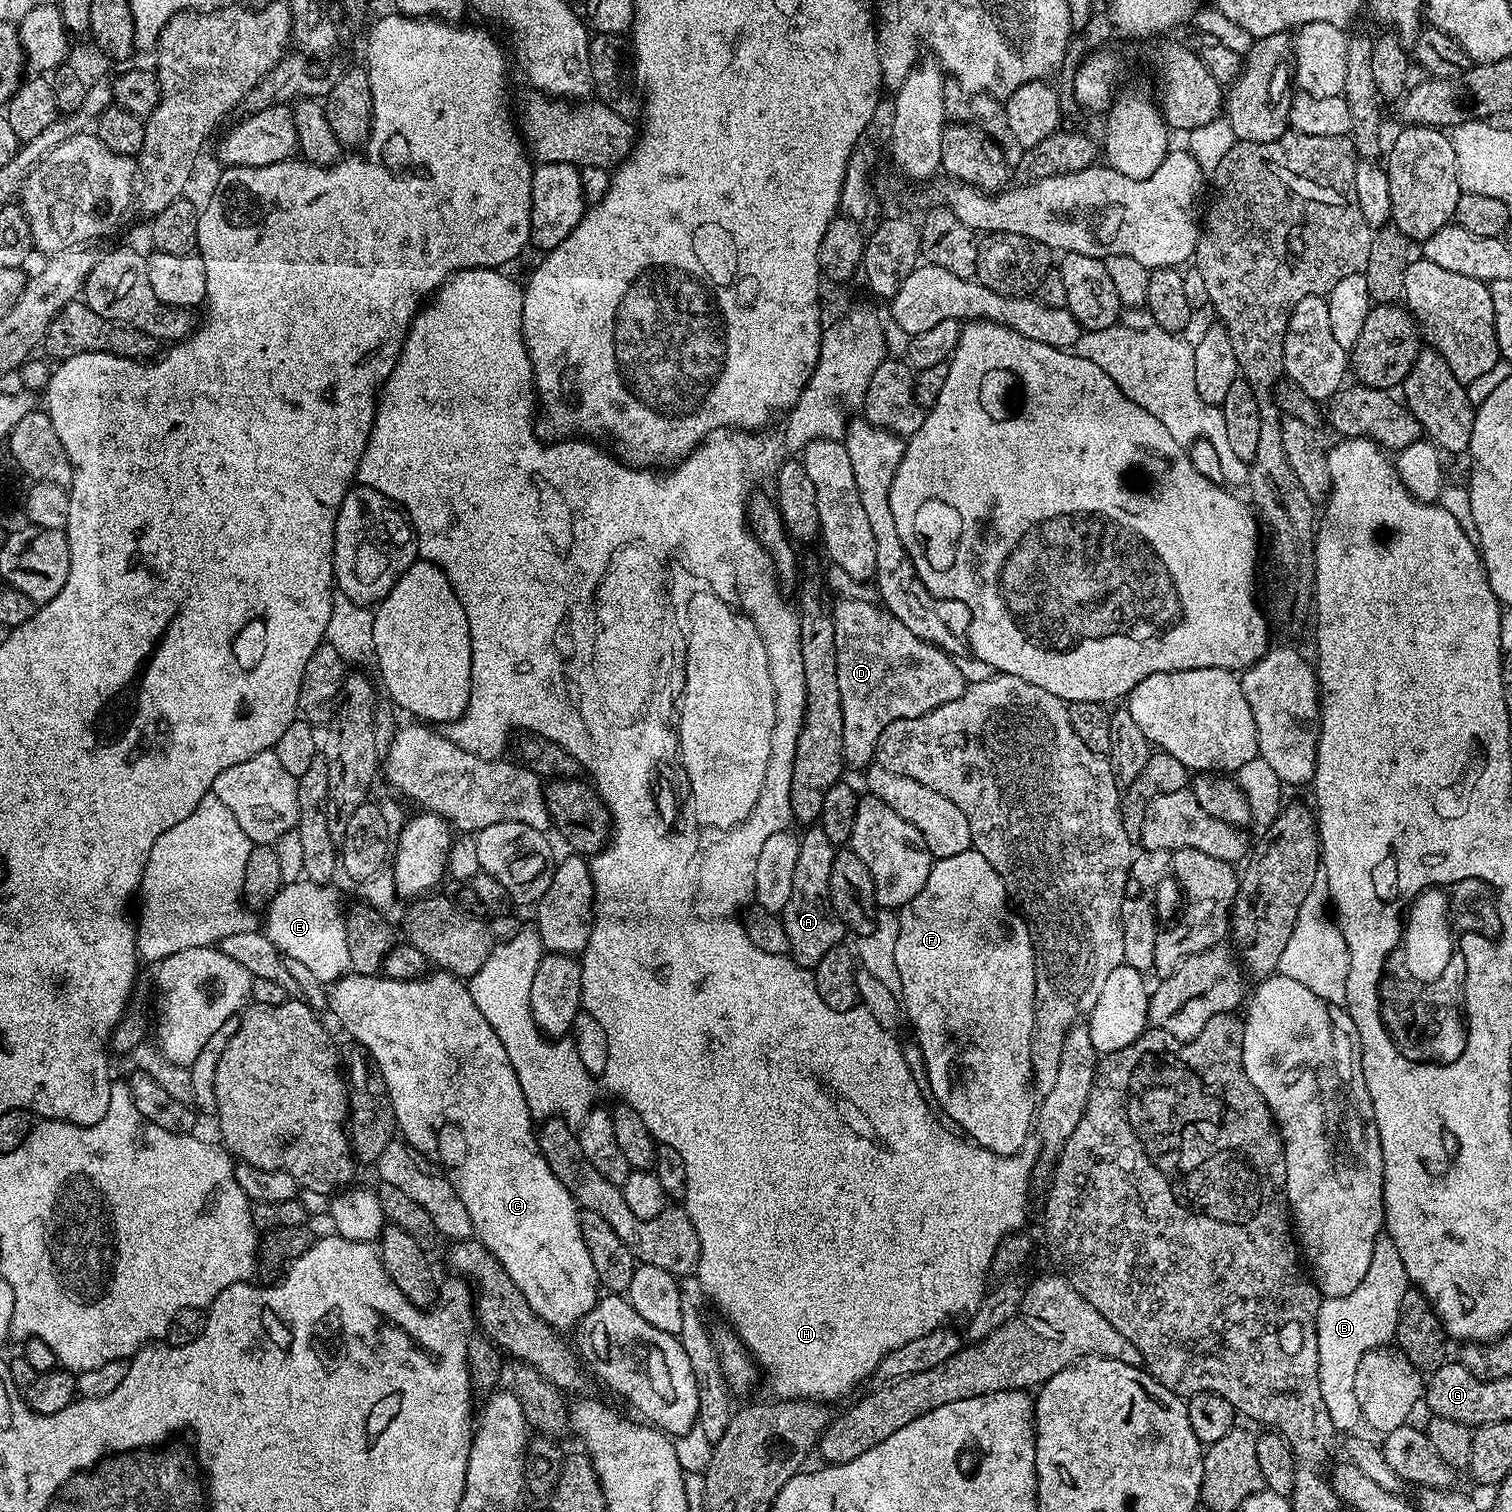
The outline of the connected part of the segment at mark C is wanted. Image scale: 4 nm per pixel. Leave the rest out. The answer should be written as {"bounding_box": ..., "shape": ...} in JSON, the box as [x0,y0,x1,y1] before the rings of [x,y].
{"bounding_box":[330,970,601,1330],"shape":[[[443,970],[429,971],[428,975],[418,980],[390,980],[383,975],[358,976],[345,974],[335,981],[330,988],[330,1012],[336,1015],[336,1020],[373,1056],[374,1067],[384,1080],[383,1091],[388,1092],[390,1106],[396,1115],[396,1127],[405,1144],[421,1157],[429,1156],[437,1160],[446,1173],[448,1180],[454,1186],[458,1198],[462,1198],[462,1206],[466,1206],[466,1214],[470,1214],[470,1222],[475,1239],[496,1255],[496,1261],[514,1278],[514,1286],[522,1290],[526,1302],[530,1302],[530,1310],[538,1314],[550,1327],[557,1330],[575,1329],[585,1314],[587,1314],[598,1299],[601,1291],[600,1280],[596,1277],[594,1262],[590,1262],[590,1250],[586,1250],[586,1242],[580,1233],[580,1212],[576,1200],[554,1178],[544,1155],[540,1153],[538,1128],[534,1123],[532,1111],[526,1106],[526,1094],[522,1094],[522,1086],[518,1082],[518,1074],[514,1066],[510,1066],[510,1054],[506,1054],[506,1046],[494,1034],[494,1026],[482,1018],[482,1010],[474,1006],[474,998],[470,994],[468,984],[461,977],[454,976]]]}

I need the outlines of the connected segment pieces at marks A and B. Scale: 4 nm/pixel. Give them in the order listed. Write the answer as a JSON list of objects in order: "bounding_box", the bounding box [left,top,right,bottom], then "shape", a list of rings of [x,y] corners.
[{"bounding_box":[782,826,846,970],"shape":[[[808,826],[803,831],[798,846],[798,863],[794,865],[794,886],[790,886],[790,898],[786,898],[782,919],[793,962],[812,970],[831,948],[845,943],[846,929],[828,902],[830,866],[834,866],[837,845],[826,838],[819,826]]]},{"bounding_box":[1316,1234,1410,1433],"shape":[[[1381,1234],[1374,1242],[1374,1254],[1370,1258],[1370,1270],[1366,1270],[1366,1278],[1358,1286],[1358,1290],[1350,1290],[1342,1298],[1321,1299],[1316,1333],[1318,1334],[1318,1378],[1322,1386],[1322,1398],[1326,1401],[1326,1410],[1330,1410],[1330,1422],[1334,1422],[1337,1433],[1352,1432],[1361,1427],[1362,1417],[1358,1398],[1354,1398],[1354,1373],[1358,1371],[1358,1362],[1362,1362],[1362,1354],[1375,1348],[1391,1345],[1396,1339],[1398,1326],[1398,1306],[1402,1306],[1402,1294],[1410,1290],[1410,1281],[1406,1274],[1406,1266],[1402,1266],[1402,1258],[1398,1254],[1398,1246],[1394,1246],[1394,1238]]]}]

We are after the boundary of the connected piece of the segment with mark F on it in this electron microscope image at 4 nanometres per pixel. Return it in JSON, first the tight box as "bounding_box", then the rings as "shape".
{"bounding_box":[894,847,1038,1156],"shape":[[[973,847],[966,849],[962,854],[936,860],[930,870],[930,878],[926,878],[926,886],[918,890],[916,897],[906,907],[899,909],[898,915],[900,925],[898,940],[894,945],[894,957],[895,965],[898,966],[898,978],[902,982],[899,999],[902,1001],[903,1015],[905,1012],[912,1023],[912,1032],[916,1035],[920,1056],[924,1059],[924,1076],[928,1079],[929,1088],[927,1091],[930,1096],[932,1091],[931,1099],[936,1099],[940,1103],[939,1111],[944,1111],[953,1120],[951,1123],[977,1148],[985,1148],[986,1151],[999,1156],[1013,1156],[1029,1143],[1028,1132],[1030,1136],[1034,1128],[1034,1113],[1038,1108],[1037,1101],[1032,1101],[1034,1089],[1030,1066],[1030,1046],[1036,1021],[1036,975],[1032,935],[1028,932],[1028,925],[1024,923],[1023,916],[1013,909],[1002,878],[998,878],[998,870],[994,870],[994,866],[990,866],[990,862],[986,862],[986,858],[982,858],[982,854],[978,854]]]}

